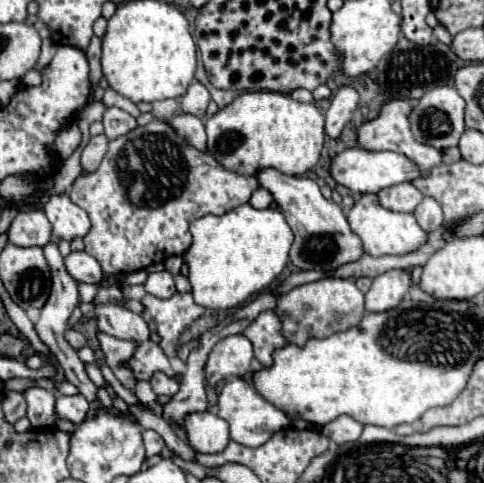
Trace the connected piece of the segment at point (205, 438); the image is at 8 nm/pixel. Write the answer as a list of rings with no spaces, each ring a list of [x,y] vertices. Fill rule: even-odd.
[[[203,411],[185,417],[187,443],[197,453],[221,453],[229,443],[229,425],[225,419]]]

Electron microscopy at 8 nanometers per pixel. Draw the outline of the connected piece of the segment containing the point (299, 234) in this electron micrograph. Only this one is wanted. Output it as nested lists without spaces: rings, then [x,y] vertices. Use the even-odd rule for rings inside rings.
[[[265,169],[257,173],[261,187],[273,193],[273,199],[279,203],[281,213],[285,215],[287,225],[291,227],[295,241],[291,245],[291,263],[297,269],[337,269],[341,265],[353,263],[363,255],[361,239],[351,231],[343,207],[337,205],[333,199],[325,199],[321,195],[319,185],[309,177],[289,177],[275,169]]]

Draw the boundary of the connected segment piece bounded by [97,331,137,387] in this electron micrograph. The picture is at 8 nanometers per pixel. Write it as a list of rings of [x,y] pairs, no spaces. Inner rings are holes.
[[[97,331],[97,339],[99,339],[99,345],[101,345],[103,353],[105,353],[105,359],[107,359],[109,367],[113,369],[115,375],[117,375],[119,379],[130,376],[130,379],[121,379],[121,383],[123,383],[125,387],[131,387],[134,382],[136,386],[136,380],[133,374],[131,374],[132,372],[125,367],[119,367],[119,363],[121,363],[121,361],[127,361],[127,359],[135,353],[137,343],[133,343],[133,341],[123,341],[123,339],[117,339],[117,337],[109,337],[107,333],[101,333],[101,331]]]

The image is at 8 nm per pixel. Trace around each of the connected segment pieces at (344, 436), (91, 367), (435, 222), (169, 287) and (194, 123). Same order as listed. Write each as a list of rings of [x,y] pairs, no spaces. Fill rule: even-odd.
[[[341,415],[321,429],[321,433],[325,433],[325,437],[335,441],[337,445],[357,441],[357,437],[361,437],[361,431],[363,425],[359,421],[353,421],[349,415]]]
[[[87,363],[85,365],[85,371],[87,371],[87,375],[89,375],[89,379],[97,385],[97,387],[103,387],[107,381],[105,381],[105,377],[101,375],[101,371],[99,371],[99,367],[95,365],[95,363]]]
[[[423,197],[423,201],[417,205],[417,209],[413,211],[413,215],[415,215],[415,219],[417,219],[417,223],[427,231],[427,233],[431,233],[431,231],[435,231],[437,227],[441,227],[443,225],[443,209],[441,209],[441,205],[433,199],[433,197]]]
[[[161,271],[161,273],[149,273],[147,275],[147,281],[143,283],[143,289],[155,297],[161,297],[161,299],[167,299],[167,297],[173,297],[177,291],[175,291],[175,281],[173,281],[173,275],[169,271]]]
[[[179,113],[179,115],[175,115],[175,117],[171,117],[169,121],[167,121],[169,125],[173,125],[173,129],[181,135],[181,137],[185,137],[185,141],[189,141],[195,149],[201,149],[201,151],[205,151],[205,125],[203,125],[203,121],[199,119],[199,117],[193,117],[193,115],[189,115],[189,113]]]

